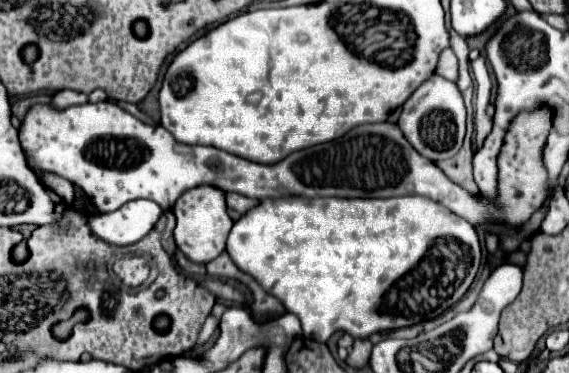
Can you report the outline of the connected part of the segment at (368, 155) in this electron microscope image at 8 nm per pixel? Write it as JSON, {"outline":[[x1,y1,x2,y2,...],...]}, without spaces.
{"outline":[[111,100,67,106,63,110,53,104,33,104,19,126,19,142,27,156,27,166,37,176,51,172,67,178,83,190,97,212,113,212,137,198,153,200,163,210,169,210,185,190,209,184,255,200,285,194,303,198,391,198,421,194,447,206,475,228,485,222,521,228,547,198,549,176,541,160,551,120,553,112,549,106,523,110,513,118,497,158,497,196,493,200,471,194,451,182,405,140,397,124,389,122,357,126,343,138,293,152,271,166,211,146,181,144,163,126,143,124]]}

